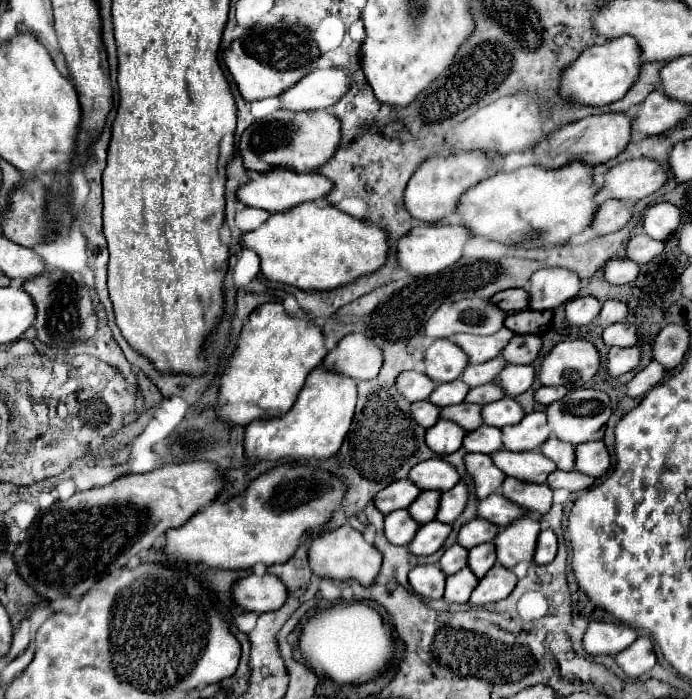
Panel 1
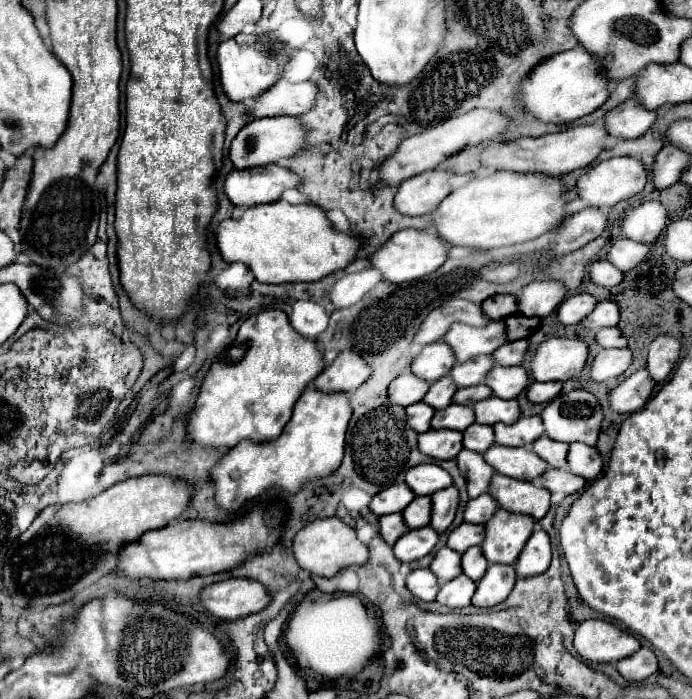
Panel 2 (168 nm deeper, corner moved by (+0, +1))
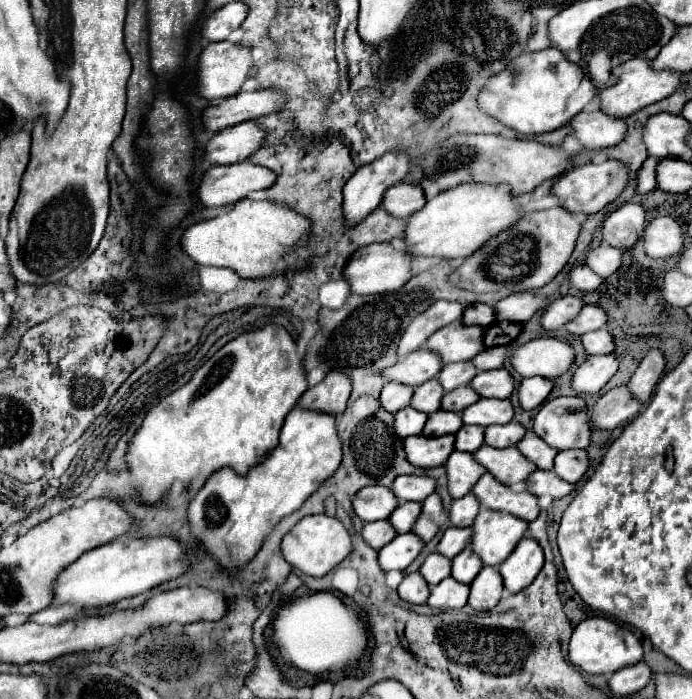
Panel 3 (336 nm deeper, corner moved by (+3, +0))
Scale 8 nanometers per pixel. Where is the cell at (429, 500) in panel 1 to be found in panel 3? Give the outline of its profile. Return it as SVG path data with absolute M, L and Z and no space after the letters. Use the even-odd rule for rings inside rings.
M399 503L397 509L391 513L389 523L393 525L393 529L397 533L409 533L409 529L413 527L413 523L417 521L421 513L421 503Z

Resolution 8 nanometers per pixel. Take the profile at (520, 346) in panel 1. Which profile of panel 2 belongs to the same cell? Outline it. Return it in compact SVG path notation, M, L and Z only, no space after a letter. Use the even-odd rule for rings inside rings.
M514 340L514 342L506 342L502 348L498 348L492 358L502 364L502 366L516 366L522 364L524 354L528 350L528 340Z

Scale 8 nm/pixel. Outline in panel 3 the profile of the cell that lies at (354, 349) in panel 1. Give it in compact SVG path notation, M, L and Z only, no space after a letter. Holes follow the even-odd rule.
M331 371L325 375L325 379L315 385L313 389L307 389L301 399L299 407L319 413L329 413L335 417L341 417L341 413L347 407L347 399L351 395L351 381L341 371Z

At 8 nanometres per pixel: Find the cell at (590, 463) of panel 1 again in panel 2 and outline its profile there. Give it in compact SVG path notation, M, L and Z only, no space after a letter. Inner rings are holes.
M574 442L570 444L570 450L568 450L568 466L570 466L570 472L586 480L594 480L602 474L604 460L594 446Z

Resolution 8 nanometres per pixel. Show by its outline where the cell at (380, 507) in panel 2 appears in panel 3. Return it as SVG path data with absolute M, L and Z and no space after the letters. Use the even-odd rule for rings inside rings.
M365 487L353 499L353 511L363 523L389 519L397 505L399 501L389 487Z

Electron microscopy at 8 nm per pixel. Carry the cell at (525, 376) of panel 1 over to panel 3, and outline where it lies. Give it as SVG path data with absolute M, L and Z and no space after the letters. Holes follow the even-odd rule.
M505 369L497 371L483 371L469 383L477 395L481 397L495 397L495 399L507 399L513 391L513 377Z

